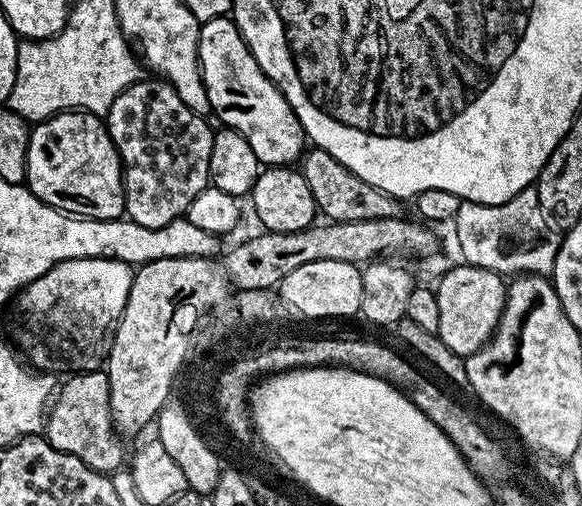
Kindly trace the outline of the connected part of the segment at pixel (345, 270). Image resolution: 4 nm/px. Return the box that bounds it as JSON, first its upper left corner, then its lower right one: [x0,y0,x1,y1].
[278,262,362,320]

